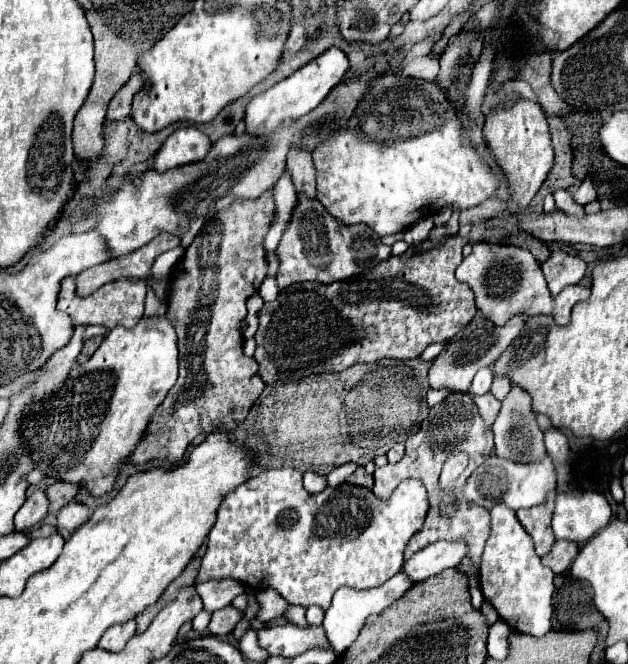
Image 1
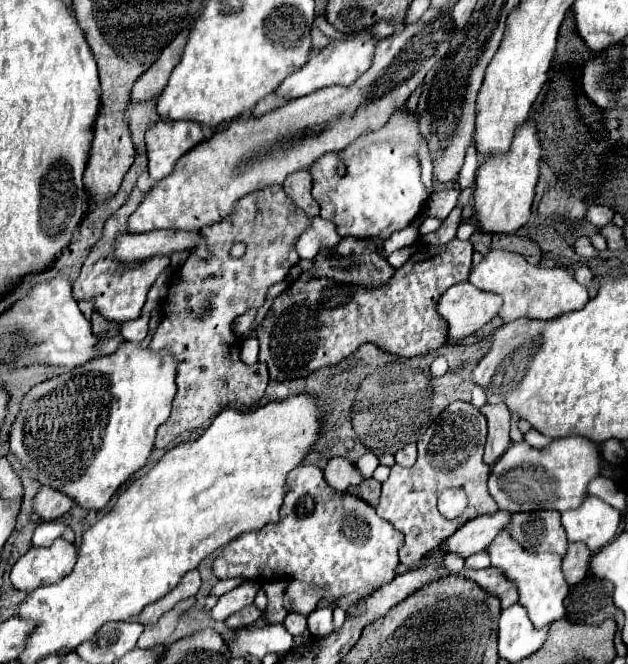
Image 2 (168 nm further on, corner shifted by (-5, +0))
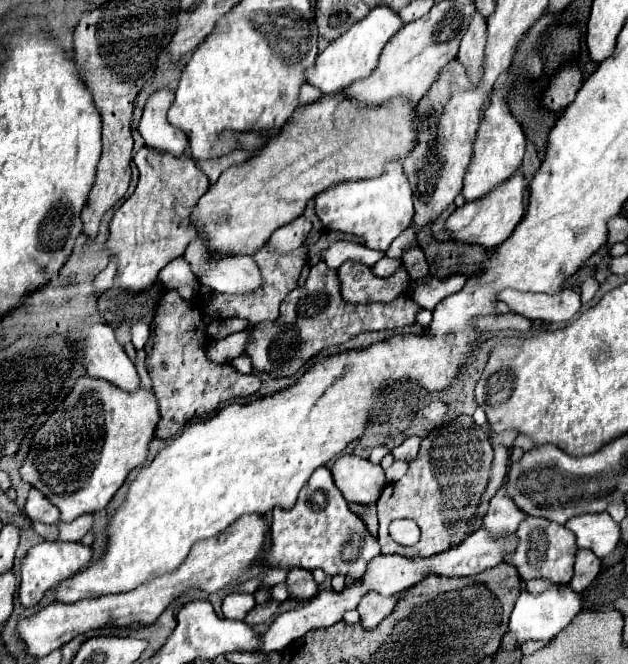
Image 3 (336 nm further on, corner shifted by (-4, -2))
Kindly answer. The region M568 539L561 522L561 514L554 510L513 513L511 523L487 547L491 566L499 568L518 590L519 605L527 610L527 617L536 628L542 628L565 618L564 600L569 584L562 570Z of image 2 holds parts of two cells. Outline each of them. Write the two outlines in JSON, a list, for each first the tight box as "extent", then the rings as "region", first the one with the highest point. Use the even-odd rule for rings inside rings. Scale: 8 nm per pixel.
[{"extent":[509,511,569,556],"region":[[[558,511],[513,513],[509,527],[510,536],[526,552],[566,556],[569,542]]]},{"extent":[487,527,569,628],"region":[[[510,527],[495,537],[487,547],[491,566],[499,568],[506,578],[515,584],[518,590],[519,605],[527,610],[527,617],[536,628],[542,628],[565,618],[564,600],[569,593],[569,584],[562,570],[563,557],[553,553],[526,552],[518,542],[510,536]]]}]

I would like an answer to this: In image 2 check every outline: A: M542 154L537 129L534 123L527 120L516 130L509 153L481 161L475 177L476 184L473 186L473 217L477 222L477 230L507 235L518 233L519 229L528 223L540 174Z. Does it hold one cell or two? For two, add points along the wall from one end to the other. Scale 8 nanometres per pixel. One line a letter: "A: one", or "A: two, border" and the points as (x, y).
A: one

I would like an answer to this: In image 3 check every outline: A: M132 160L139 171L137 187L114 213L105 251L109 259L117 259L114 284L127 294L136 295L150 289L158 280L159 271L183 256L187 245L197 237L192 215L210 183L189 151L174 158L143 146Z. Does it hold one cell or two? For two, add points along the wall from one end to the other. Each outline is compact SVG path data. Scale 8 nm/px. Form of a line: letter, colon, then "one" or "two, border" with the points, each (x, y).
A: one

